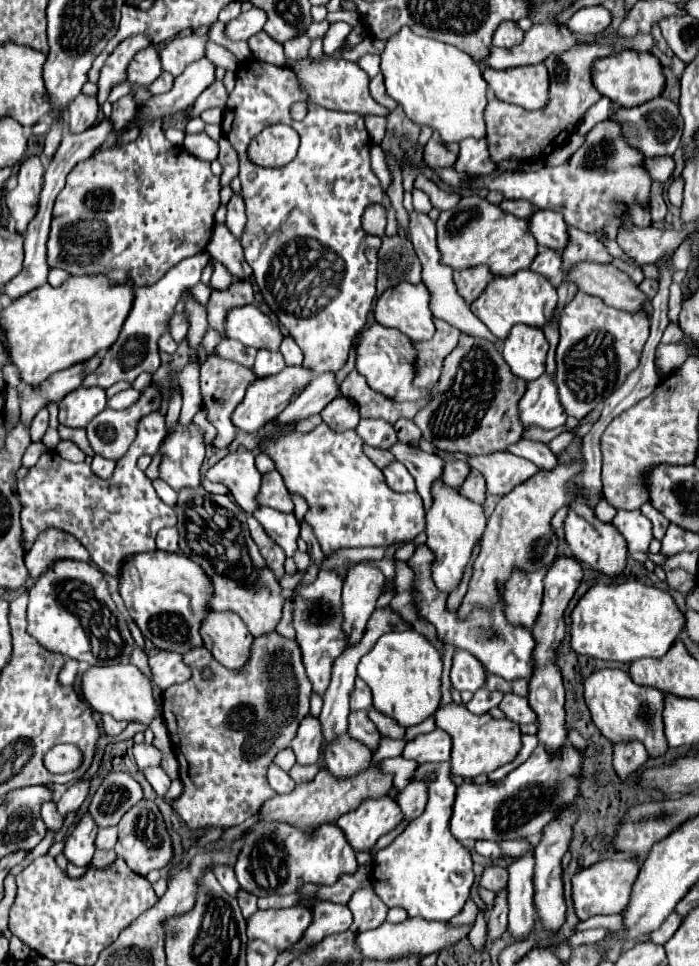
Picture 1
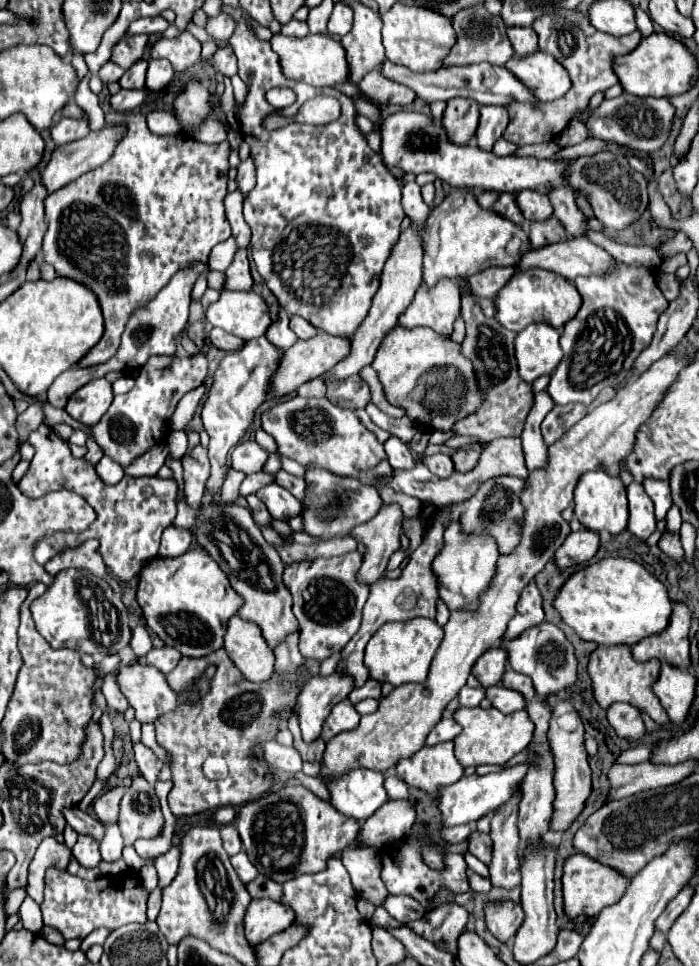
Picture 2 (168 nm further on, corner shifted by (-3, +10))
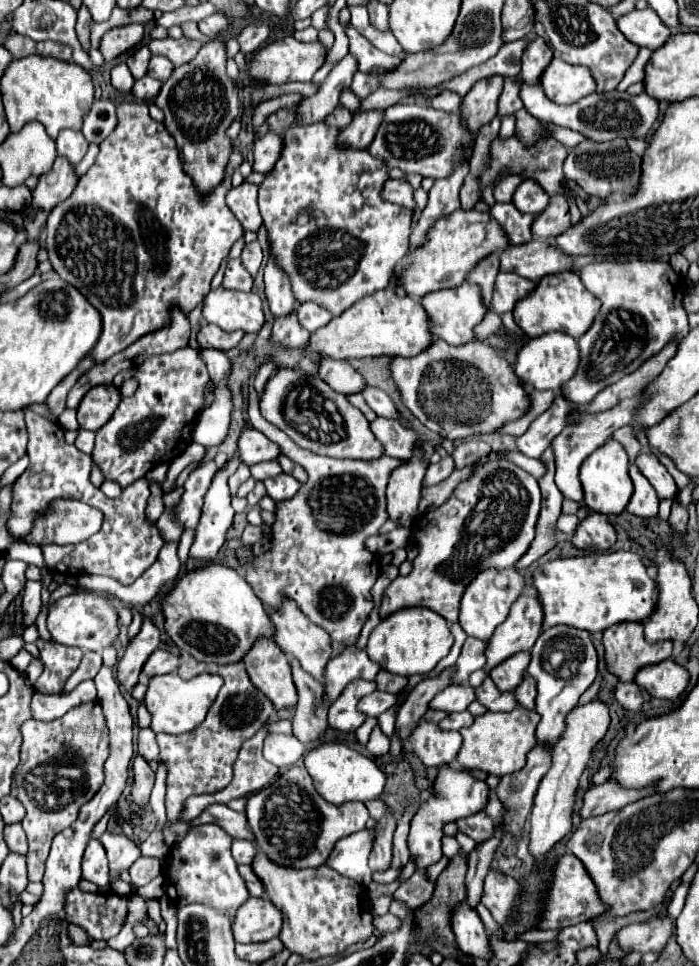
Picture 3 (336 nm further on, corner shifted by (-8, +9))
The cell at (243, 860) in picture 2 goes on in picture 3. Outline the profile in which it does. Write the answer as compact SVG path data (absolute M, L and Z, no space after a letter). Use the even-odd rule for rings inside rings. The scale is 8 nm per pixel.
M233 839L231 853L233 853L233 859L235 859L239 865L241 865L241 863L251 865L253 855L257 853L257 847L255 847L253 841L247 841L247 839Z

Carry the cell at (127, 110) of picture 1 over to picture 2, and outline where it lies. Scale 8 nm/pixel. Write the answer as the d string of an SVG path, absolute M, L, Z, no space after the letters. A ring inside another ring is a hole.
M146 60L136 62L136 66L132 66L132 68L128 68L128 70L124 72L124 76L120 78L118 84L120 84L124 90L142 90L142 88L146 88L146 84L144 84L146 66L148 66Z

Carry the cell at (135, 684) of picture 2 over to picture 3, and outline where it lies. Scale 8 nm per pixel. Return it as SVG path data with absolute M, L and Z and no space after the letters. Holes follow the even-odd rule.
M175 673L153 677L149 681L149 689L145 693L145 705L147 705L149 713L153 715L153 721L151 721L153 731L157 731L157 733L163 731L163 733L173 733L173 735L193 731L195 727L199 727L205 721L205 715L207 715L209 707L213 705L213 699L217 697L219 689L221 689L221 677L209 675L209 673L201 673L189 681L183 681Z

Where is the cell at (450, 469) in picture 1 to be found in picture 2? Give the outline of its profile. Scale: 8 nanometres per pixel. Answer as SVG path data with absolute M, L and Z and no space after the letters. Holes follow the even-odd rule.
M432 454L432 456L426 456L424 458L424 464L438 478L448 478L454 472L454 462L452 462L452 458L448 454Z

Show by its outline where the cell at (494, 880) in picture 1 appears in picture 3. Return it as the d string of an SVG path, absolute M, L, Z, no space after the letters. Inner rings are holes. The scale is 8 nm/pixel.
M479 811L479 815L471 815L465 817L457 823L459 831L463 831L465 835L469 835L471 839L479 841L479 839L489 839L489 835L493 835L493 821L487 817L485 811Z

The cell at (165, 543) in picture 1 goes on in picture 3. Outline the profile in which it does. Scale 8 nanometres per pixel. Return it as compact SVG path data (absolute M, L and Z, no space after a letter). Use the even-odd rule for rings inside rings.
M167 543L161 549L157 563L153 563L153 567L149 567L149 571L145 571L145 575L141 575L133 585L121 585L117 579L101 575L81 575L77 577L77 585L79 589L105 595L117 603L143 607L151 603L167 583L177 579L179 569L181 561L177 557L177 543Z

